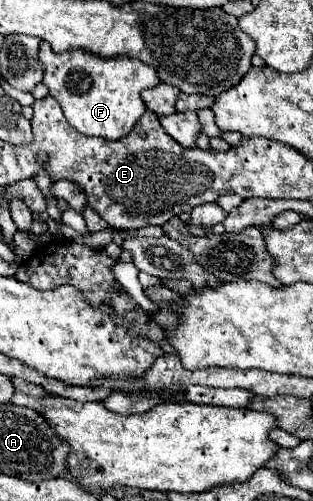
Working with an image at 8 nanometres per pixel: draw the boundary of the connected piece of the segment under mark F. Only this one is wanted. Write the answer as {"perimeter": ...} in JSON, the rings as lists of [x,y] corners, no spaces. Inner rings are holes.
{"perimeter":[[[43,41],[39,47],[39,61],[43,63],[43,83],[47,85],[49,95],[59,101],[67,123],[83,135],[107,141],[117,141],[133,129],[139,117],[147,111],[141,101],[141,91],[159,85],[153,67],[129,57],[101,59],[81,51],[55,55],[51,45]]]}

